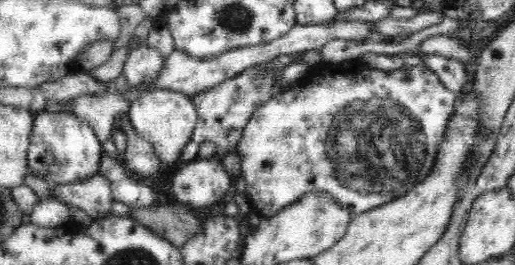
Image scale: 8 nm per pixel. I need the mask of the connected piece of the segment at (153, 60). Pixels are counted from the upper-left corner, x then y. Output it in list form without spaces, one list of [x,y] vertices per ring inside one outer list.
[[[141,43],[128,51],[121,75],[131,86],[148,84],[158,76],[165,60],[166,57],[161,56],[155,48]]]

